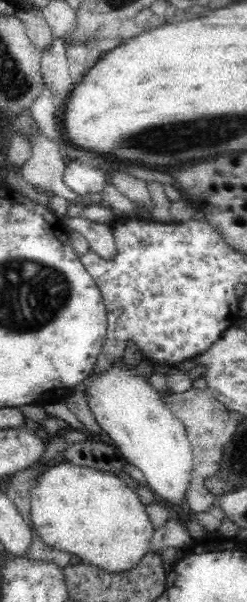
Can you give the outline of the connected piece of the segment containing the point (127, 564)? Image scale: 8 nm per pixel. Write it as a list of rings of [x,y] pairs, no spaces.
[[[63,462],[45,468],[35,484],[31,520],[47,546],[77,554],[109,572],[133,568],[150,551],[155,528],[135,484],[128,485],[123,476]]]

